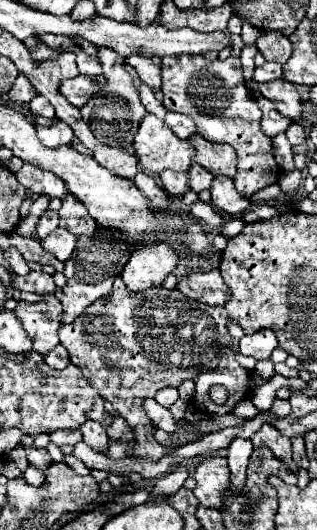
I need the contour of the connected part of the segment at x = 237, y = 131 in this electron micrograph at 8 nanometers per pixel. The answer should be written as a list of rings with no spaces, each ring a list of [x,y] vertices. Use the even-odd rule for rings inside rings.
[[[175,55],[163,59],[163,105],[169,111],[187,115],[195,125],[197,133],[213,143],[229,143],[237,151],[237,175],[235,189],[251,197],[253,193],[273,185],[279,179],[279,165],[271,153],[271,139],[261,131],[261,111],[255,97],[245,87],[241,75],[241,63],[237,57],[225,61],[205,61],[201,55]]]

